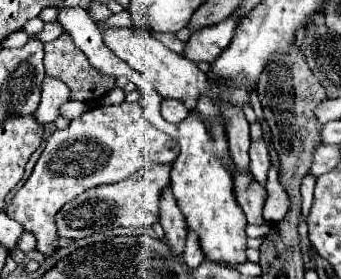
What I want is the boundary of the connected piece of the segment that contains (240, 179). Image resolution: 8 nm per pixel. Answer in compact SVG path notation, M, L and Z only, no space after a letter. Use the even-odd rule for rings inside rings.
M231 166L233 174L235 174L235 188L237 190L237 198L239 198L239 204L247 216L247 222L249 224L261 224L263 222L263 216L261 216L261 210L263 210L263 202L265 202L265 188L259 186L259 182L255 182L249 174L239 174L235 166Z

